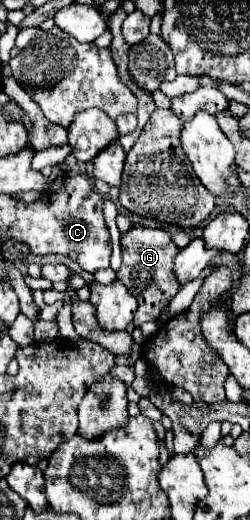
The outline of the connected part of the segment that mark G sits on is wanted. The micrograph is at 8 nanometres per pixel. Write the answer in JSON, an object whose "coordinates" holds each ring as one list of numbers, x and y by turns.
{"coordinates":[[133,226,129,234,121,238,121,254,123,262,121,268,117,270,117,280,121,280,131,294,135,294,139,308,135,312,133,324,141,326,149,320,157,320,161,310,169,304,169,300,177,294,179,286,171,270,171,262,179,248,171,242,169,232,159,230,159,228,143,228,143,226]]}

